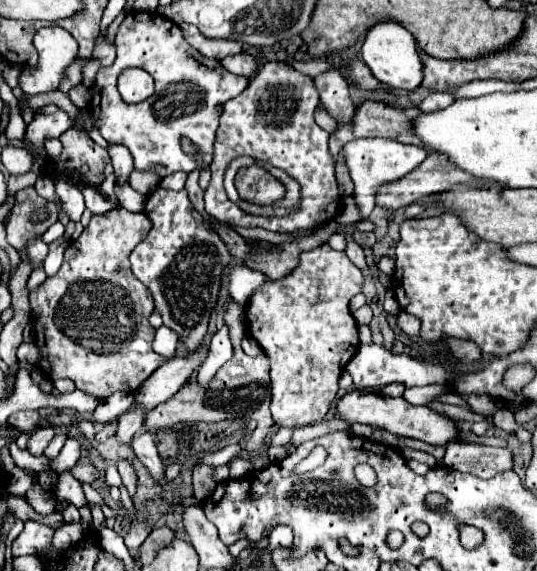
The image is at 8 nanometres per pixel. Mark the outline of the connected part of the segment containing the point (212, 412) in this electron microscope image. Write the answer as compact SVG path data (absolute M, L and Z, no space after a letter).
M232 302L224 316L226 324L230 326L230 338L234 344L234 356L230 362L226 362L214 376L208 388L200 388L194 384L184 384L182 390L174 394L168 402L154 408L148 416L144 426L146 428L166 428L174 426L178 422L222 422L222 420L234 420L234 418L252 418L258 422L258 440L264 440L266 436L266 418L270 418L270 400L272 400L272 388L270 388L270 376L268 376L268 358L266 356L246 356L240 342L246 334L246 322L244 322L244 308L236 302Z

